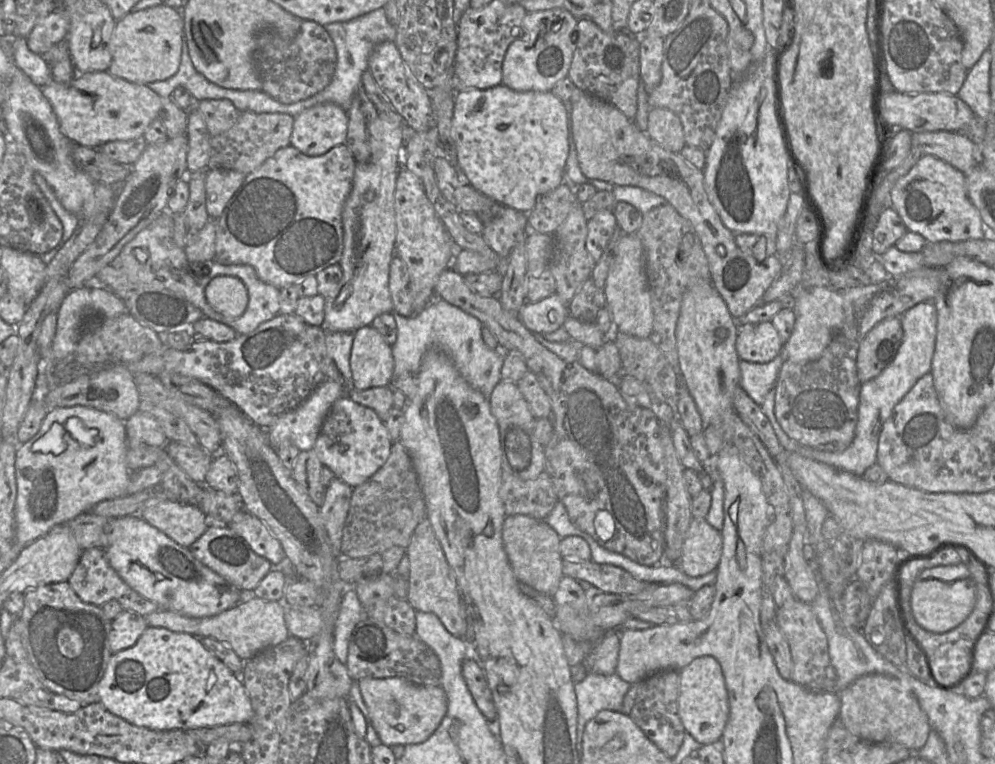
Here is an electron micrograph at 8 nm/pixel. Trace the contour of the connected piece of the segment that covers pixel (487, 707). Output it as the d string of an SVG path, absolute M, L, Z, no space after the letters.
M465 659L462 675L473 700L487 721L497 721L497 710L488 686L486 675L478 661Z

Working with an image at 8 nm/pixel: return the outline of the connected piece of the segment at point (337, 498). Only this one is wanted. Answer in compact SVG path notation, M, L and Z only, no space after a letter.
M334 477L326 489L325 499L320 508L320 515L335 554L340 554L342 529L350 507L354 488Z

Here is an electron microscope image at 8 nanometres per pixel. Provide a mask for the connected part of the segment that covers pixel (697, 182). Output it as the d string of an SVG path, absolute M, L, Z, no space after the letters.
M577 87L574 88L569 100L571 102L573 139L579 168L583 175L588 179L598 179L612 185L639 187L663 197L694 228L709 264L711 282L725 301L731 316L733 318L742 317L748 311L760 305L764 293L781 272L781 261L776 255L769 256L763 261L758 261L737 246L734 240L735 234L723 224L708 199L704 188L703 171L686 161L680 153L670 152L661 147L645 132L639 130L635 123L614 105L596 98Z

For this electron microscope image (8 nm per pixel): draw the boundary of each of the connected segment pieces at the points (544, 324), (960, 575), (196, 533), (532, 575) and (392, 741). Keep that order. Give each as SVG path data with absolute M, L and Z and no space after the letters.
M553 294L538 302L525 302L518 315L528 330L545 336L563 327L569 316L568 304Z
M963 562L923 570L915 579L910 594L910 607L915 621L933 633L945 633L959 626L970 615L975 603L976 583Z
M152 499L138 516L187 548L208 528L206 514L199 507L176 501Z
M511 515L504 521L502 540L509 563L520 584L552 596L563 576L564 561L559 549L561 538L556 531L545 520L526 515Z
M401 677L364 678L357 683L373 727L381 742L389 747L426 741L447 713L447 696L440 685L418 685Z

